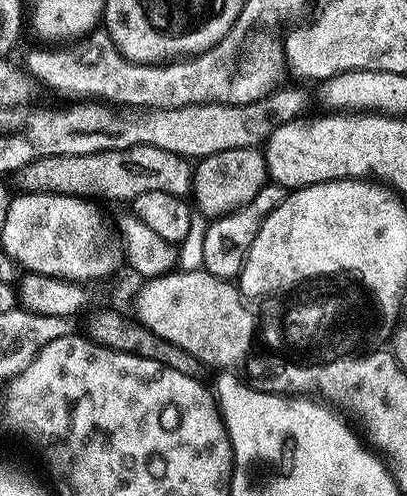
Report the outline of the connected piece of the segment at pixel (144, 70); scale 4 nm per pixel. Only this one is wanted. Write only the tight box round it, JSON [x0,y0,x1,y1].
[25,30,270,110]

